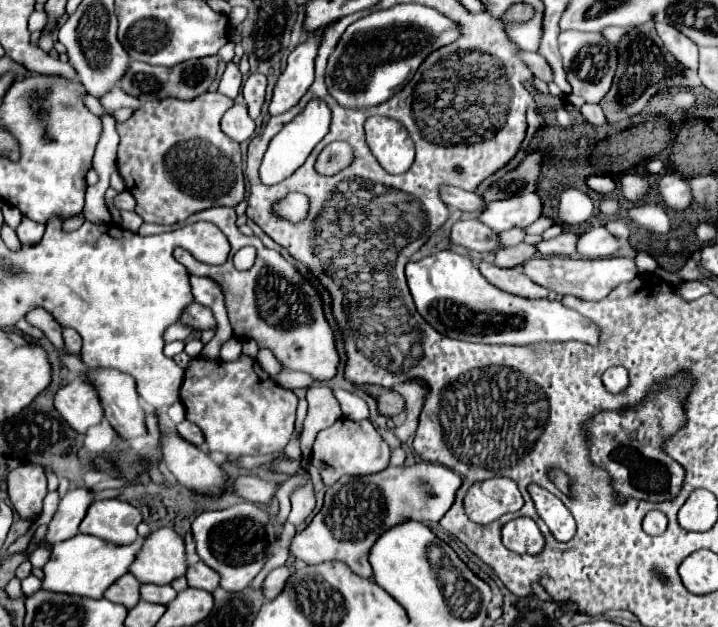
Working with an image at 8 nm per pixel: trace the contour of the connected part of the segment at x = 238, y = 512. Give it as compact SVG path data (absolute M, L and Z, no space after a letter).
M242 502L224 510L202 512L192 522L192 532L196 540L196 552L204 564L220 572L220 586L230 592L240 592L262 570L266 560L272 556L276 544L276 524L266 510L252 502Z

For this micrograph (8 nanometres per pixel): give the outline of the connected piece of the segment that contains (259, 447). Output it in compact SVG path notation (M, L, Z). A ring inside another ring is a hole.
M246 354L234 362L192 358L184 370L180 400L186 408L186 420L204 432L208 452L226 456L274 454L286 448L294 432L296 394L278 386L260 364Z

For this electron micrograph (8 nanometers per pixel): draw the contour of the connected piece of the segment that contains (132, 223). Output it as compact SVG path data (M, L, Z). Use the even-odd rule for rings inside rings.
M120 210L123 226L127 226L126 230L137 232L142 225L142 218L135 211Z

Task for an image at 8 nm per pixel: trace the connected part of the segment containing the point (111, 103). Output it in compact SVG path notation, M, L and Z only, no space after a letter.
M114 88L112 92L108 92L102 100L100 100L100 104L108 110L108 112L114 112L114 110L118 110L118 108L132 108L132 110L136 110L136 108L140 108L140 100L136 100L134 96L128 96L124 90L120 90L120 88Z

